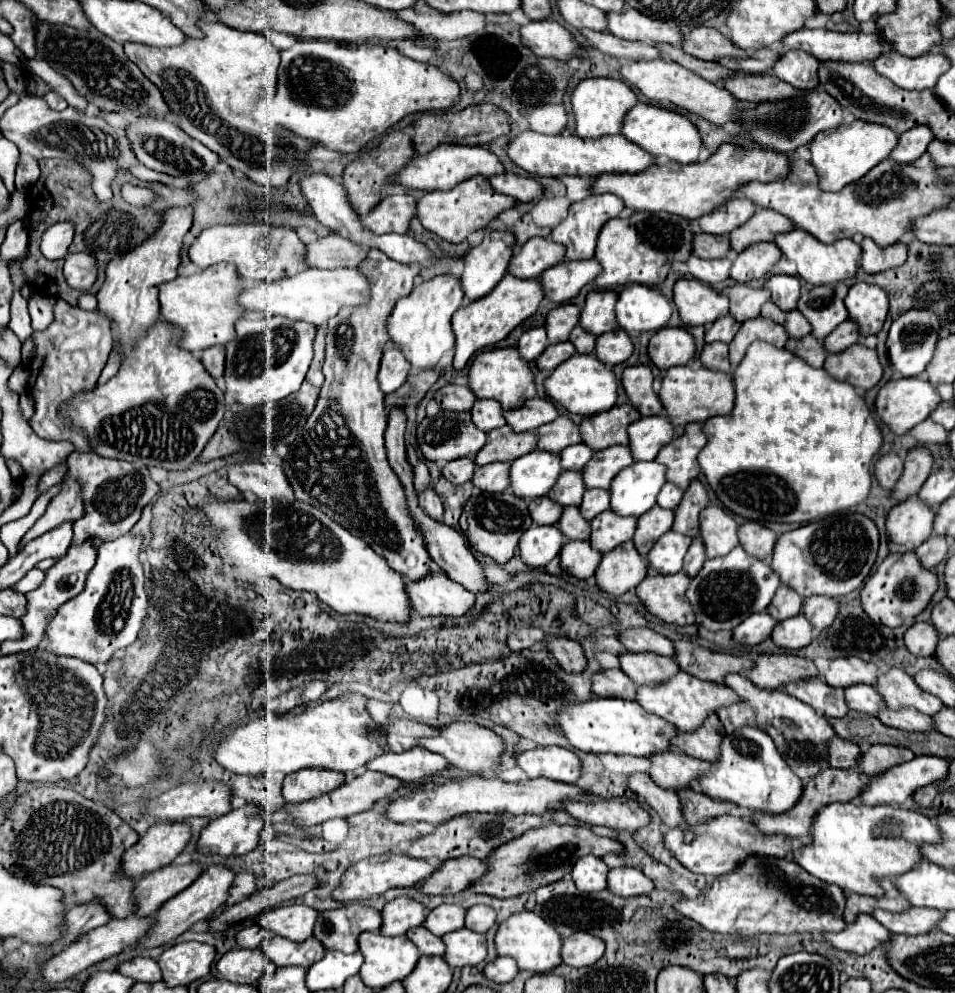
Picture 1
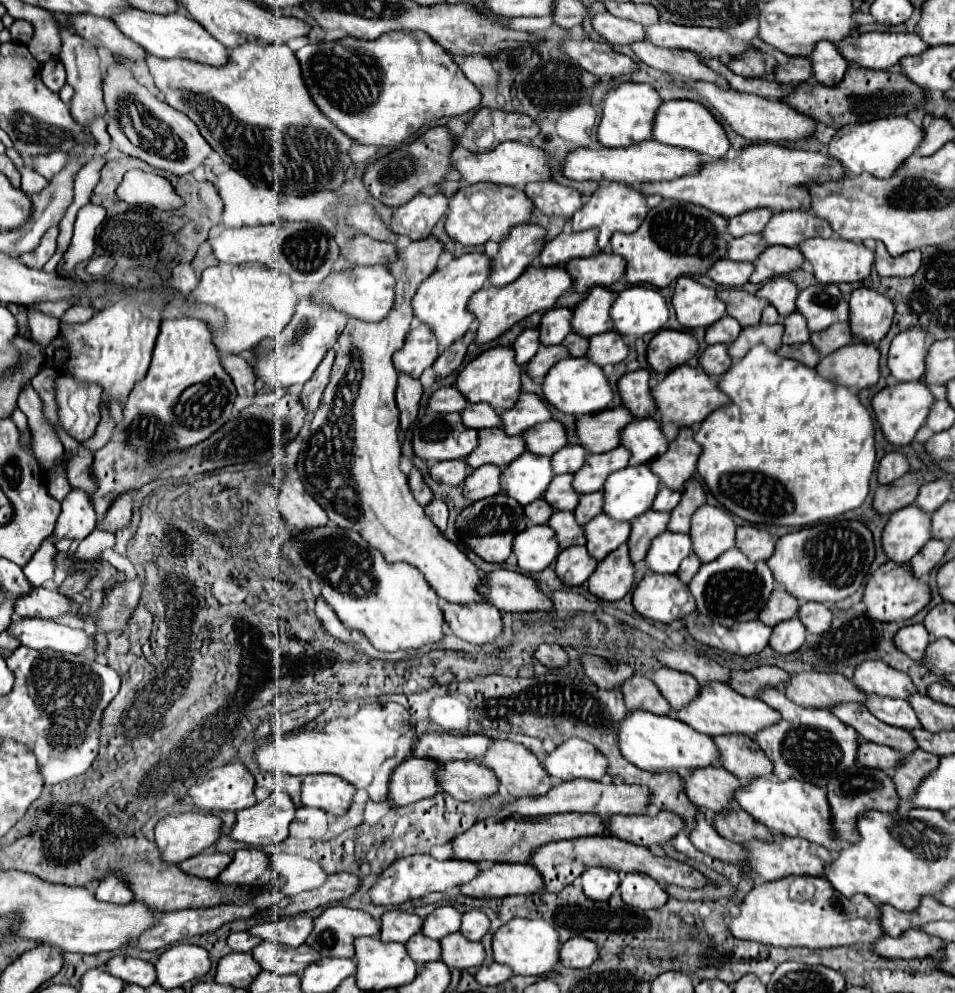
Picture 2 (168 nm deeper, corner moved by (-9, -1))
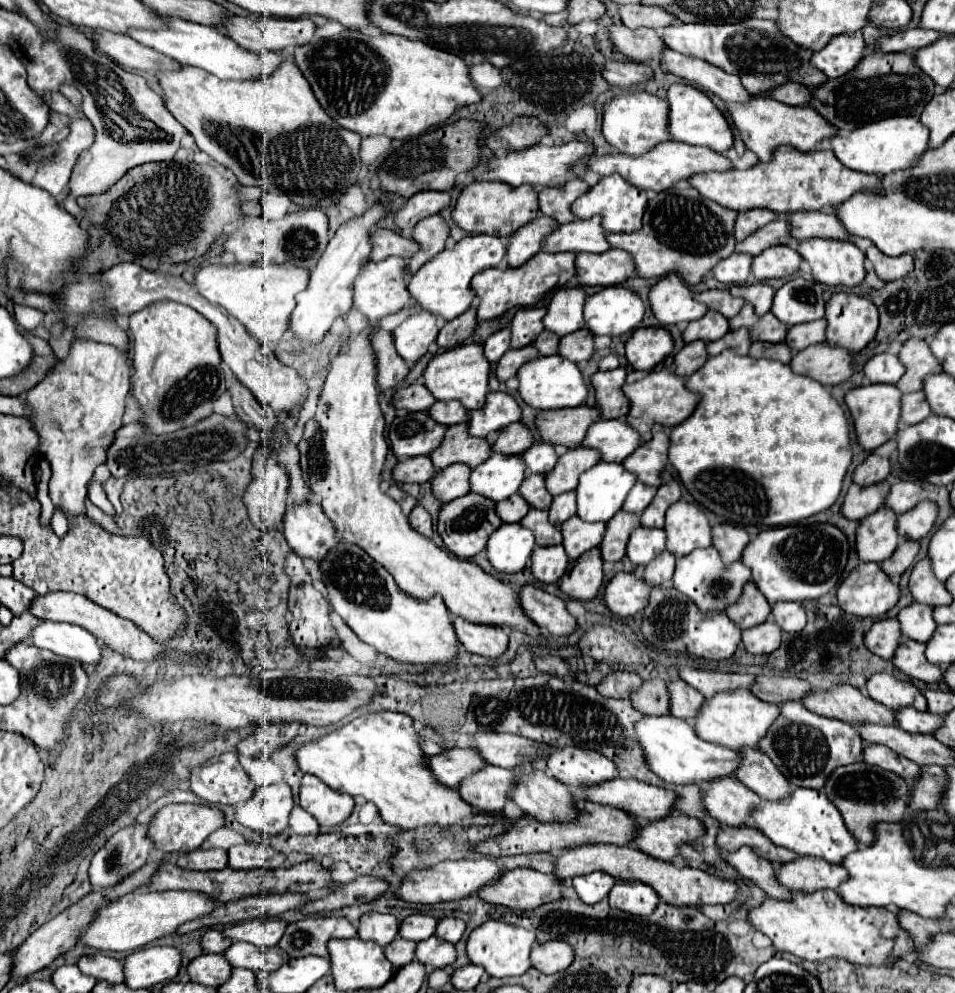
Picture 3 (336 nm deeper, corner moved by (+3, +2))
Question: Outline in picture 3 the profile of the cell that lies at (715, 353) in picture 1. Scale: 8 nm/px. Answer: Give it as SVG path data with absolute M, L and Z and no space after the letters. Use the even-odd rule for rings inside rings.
M693 341L687 343L677 355L675 355L675 373L683 379L691 377L699 367L703 367L703 363L707 361L707 343L705 341Z

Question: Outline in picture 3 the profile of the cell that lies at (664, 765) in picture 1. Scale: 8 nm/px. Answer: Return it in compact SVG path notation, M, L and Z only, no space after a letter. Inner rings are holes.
M719 777L705 783L701 803L721 825L743 825L747 823L751 809L759 803L759 795L735 777Z

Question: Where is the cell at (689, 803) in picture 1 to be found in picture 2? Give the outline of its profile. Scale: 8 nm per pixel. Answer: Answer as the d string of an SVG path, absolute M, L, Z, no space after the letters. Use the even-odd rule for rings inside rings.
M731 810L731 812L721 812L715 816L715 830L723 838L729 838L733 842L749 842L749 840L765 840L771 842L773 834L759 822L751 818L745 810Z

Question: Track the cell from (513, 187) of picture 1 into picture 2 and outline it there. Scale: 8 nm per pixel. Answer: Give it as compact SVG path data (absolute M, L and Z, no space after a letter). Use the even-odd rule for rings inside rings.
M531 182L523 190L547 216L571 218L583 206L583 196L577 190L557 182Z

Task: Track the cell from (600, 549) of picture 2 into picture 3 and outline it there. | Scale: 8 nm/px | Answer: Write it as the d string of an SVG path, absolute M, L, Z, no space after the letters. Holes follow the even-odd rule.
M577 515L567 519L561 525L561 533L563 533L563 547L569 559L579 559L579 555L589 551L591 547L601 545L605 529L607 529L605 523L587 523Z

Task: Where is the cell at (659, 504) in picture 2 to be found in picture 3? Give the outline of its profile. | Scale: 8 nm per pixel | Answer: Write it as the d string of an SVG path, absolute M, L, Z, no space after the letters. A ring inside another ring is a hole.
M637 481L635 487L627 495L627 501L625 501L623 509L631 511L631 513L643 513L649 507L651 499L655 497L655 491L657 491L655 487L647 487L647 485Z

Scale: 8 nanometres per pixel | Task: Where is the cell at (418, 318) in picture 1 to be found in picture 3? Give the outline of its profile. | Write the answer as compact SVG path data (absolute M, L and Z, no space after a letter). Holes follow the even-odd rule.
M469 235L455 243L453 249L445 249L439 255L435 255L431 261L427 261L409 281L407 289L415 303L433 313L439 315L441 321L453 321L457 315L467 311L473 301L471 291L471 279L483 269L497 267L505 257L505 241L491 235Z

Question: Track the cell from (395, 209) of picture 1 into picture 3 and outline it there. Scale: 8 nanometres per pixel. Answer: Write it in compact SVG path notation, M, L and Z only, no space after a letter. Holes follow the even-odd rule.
M421 191L421 193L415 193L395 213L393 223L399 229L399 233L403 233L403 235L409 237L411 231L413 231L413 227L421 219L439 213L443 207L449 205L449 201L451 201L451 197L449 197L447 191Z

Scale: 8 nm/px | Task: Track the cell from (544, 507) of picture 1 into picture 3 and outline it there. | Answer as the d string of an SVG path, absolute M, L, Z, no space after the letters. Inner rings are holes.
M519 493L511 495L511 499L503 499L497 503L497 515L503 519L503 523L519 523L529 509L531 505Z

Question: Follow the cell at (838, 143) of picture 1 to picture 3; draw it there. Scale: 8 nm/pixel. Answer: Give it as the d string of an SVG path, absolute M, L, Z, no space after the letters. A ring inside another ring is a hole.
M887 117L865 127L851 131L849 135L833 135L831 149L835 157L853 171L861 173L875 173L879 177L889 175L897 169L909 167L917 161L929 143L929 131L917 117Z

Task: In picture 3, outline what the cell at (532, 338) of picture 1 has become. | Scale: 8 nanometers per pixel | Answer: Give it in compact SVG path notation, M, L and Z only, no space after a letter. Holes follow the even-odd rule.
M501 329L485 341L485 357L491 363L497 363L511 349L511 329Z

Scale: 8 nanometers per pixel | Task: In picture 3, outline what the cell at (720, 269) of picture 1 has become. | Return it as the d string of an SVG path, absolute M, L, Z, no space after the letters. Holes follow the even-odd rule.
M733 253L727 259L719 261L711 269L713 277L725 285L743 285L751 275L751 255Z

